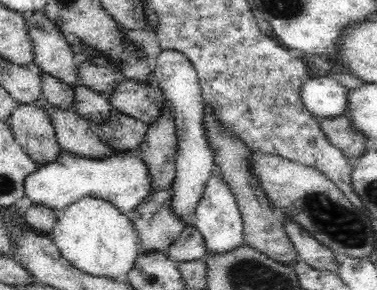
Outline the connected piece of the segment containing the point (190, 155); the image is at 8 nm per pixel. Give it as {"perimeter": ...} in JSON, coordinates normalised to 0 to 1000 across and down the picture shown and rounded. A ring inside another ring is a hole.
{"perimeter":[[[432,169],[416,197],[416,290],[430,307],[446,369],[462,403],[472,524],[467,534],[467,600],[456,617],[456,676],[446,714],[462,741],[485,748],[491,779],[515,776],[515,724],[533,686],[544,631],[570,586],[565,517],[546,479],[541,434],[541,348],[533,328],[531,266],[501,200],[464,169]]]}

